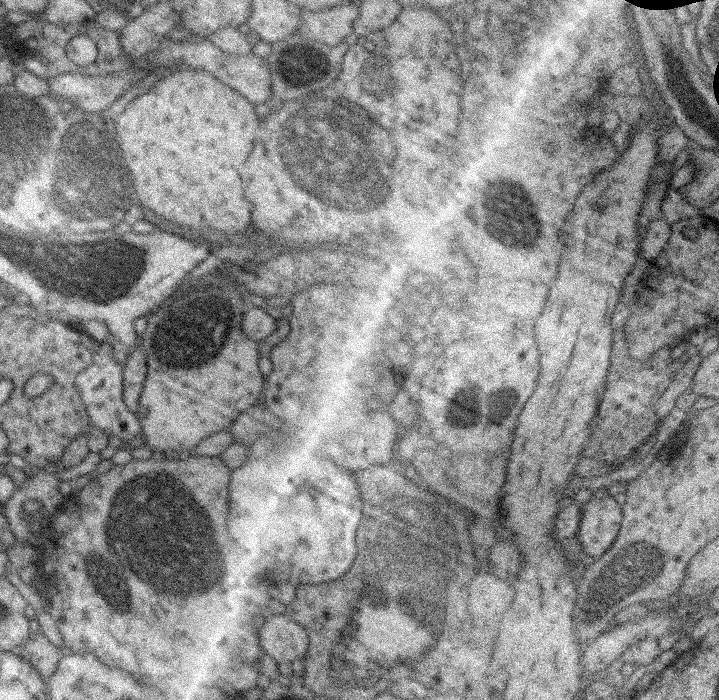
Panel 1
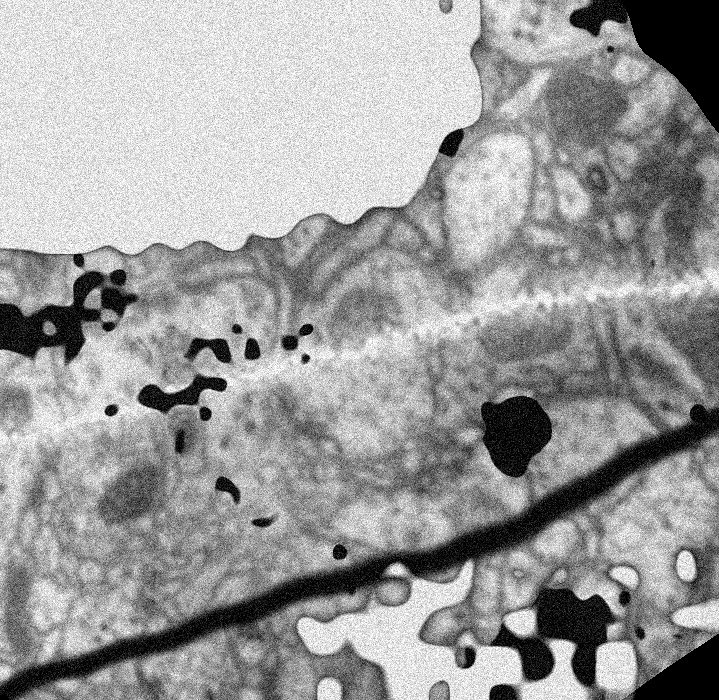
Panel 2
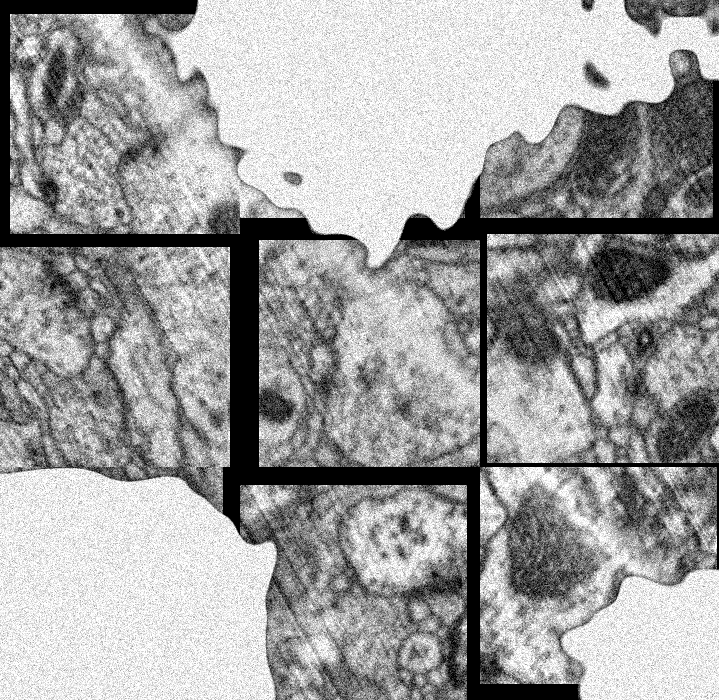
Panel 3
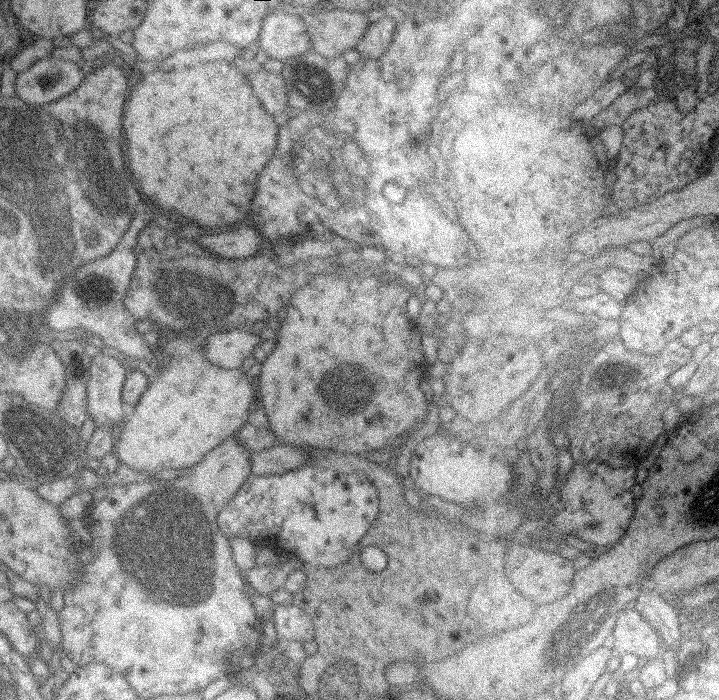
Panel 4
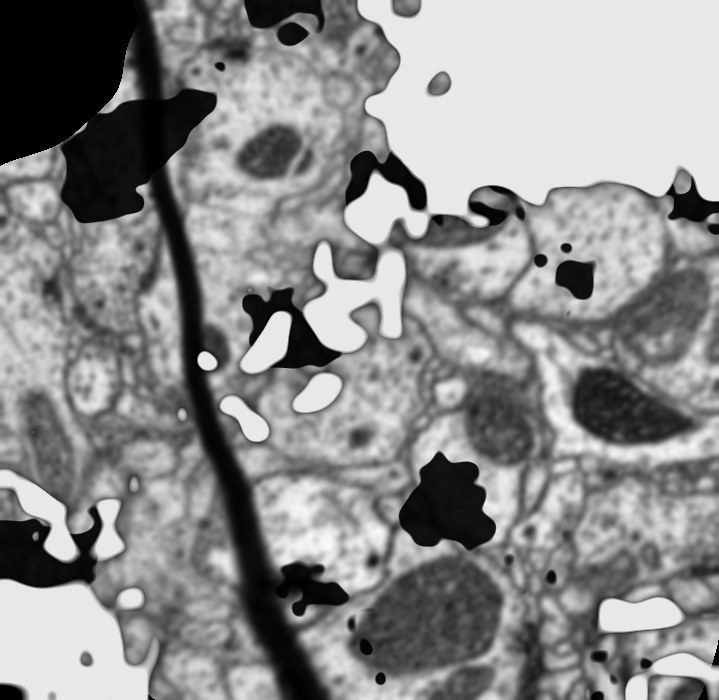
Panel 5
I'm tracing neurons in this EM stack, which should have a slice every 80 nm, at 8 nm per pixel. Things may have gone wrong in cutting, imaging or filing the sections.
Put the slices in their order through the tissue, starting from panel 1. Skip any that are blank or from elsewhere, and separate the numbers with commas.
1, 5, 3, 4, 2

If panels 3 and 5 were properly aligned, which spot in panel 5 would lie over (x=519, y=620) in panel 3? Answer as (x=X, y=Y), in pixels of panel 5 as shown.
(x=336, y=680)

